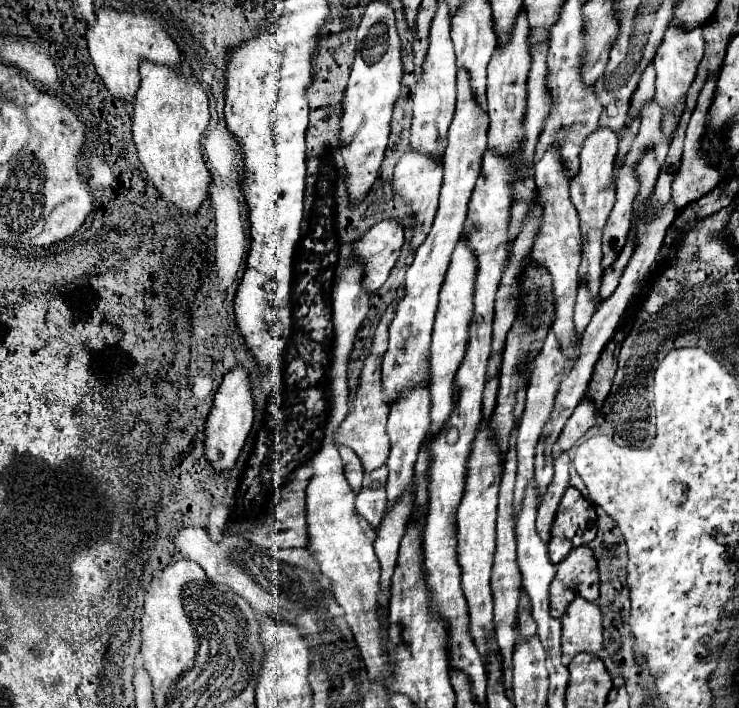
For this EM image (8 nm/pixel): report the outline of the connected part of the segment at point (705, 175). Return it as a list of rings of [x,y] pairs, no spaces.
[[[712,75],[704,89],[700,91],[698,97],[698,105],[692,113],[692,119],[688,123],[688,131],[686,131],[686,143],[684,143],[684,153],[682,153],[682,165],[680,165],[680,173],[676,177],[676,181],[672,183],[672,203],[682,209],[684,205],[698,201],[700,197],[704,197],[708,191],[712,191],[718,183],[720,183],[720,175],[716,173],[716,169],[712,165],[708,165],[708,161],[704,161],[704,157],[700,157],[700,141],[704,137],[704,113],[708,111],[708,105],[712,103],[712,93],[716,89],[716,75]]]

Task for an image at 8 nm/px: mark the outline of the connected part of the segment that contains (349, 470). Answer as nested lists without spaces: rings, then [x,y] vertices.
[[[340,447],[340,457],[344,461],[344,475],[346,475],[346,481],[348,485],[352,487],[354,493],[360,493],[360,487],[362,487],[362,465],[360,465],[360,459],[356,457],[356,453],[352,453],[352,449],[348,447]]]

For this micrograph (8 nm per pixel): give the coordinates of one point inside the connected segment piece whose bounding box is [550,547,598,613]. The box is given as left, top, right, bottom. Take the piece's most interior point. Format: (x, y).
(578, 570)

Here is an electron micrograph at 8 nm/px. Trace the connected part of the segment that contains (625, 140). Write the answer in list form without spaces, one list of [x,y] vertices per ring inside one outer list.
[[[636,115],[628,125],[624,125],[620,131],[618,131],[618,155],[616,155],[616,163],[614,163],[614,175],[612,175],[612,183],[616,185],[618,183],[618,175],[620,175],[620,167],[624,163],[624,157],[638,133],[638,127],[640,127],[640,115]]]

